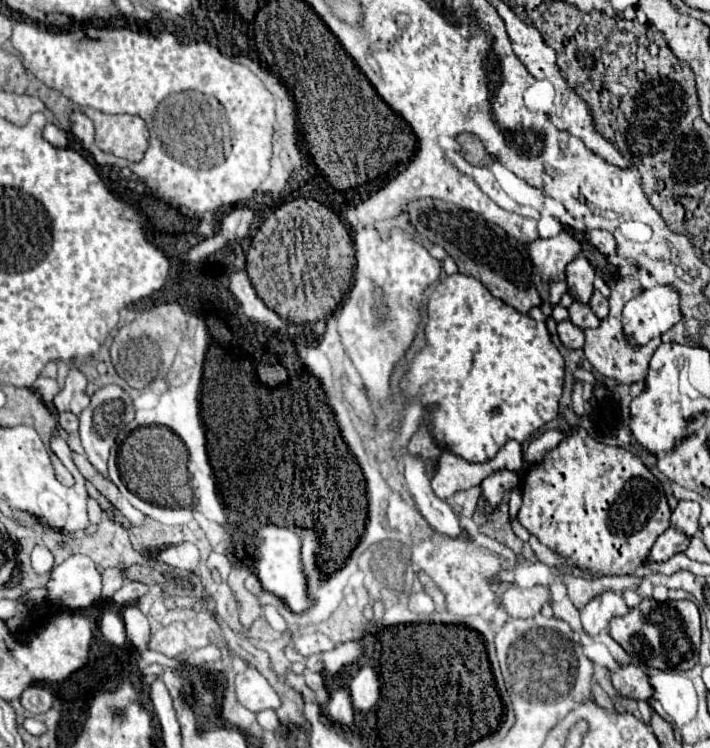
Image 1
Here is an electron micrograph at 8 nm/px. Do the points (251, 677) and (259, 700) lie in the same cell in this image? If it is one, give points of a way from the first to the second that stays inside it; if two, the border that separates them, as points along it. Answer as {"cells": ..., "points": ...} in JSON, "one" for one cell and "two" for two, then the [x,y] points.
{"cells":"one","points":[[250,690]]}

